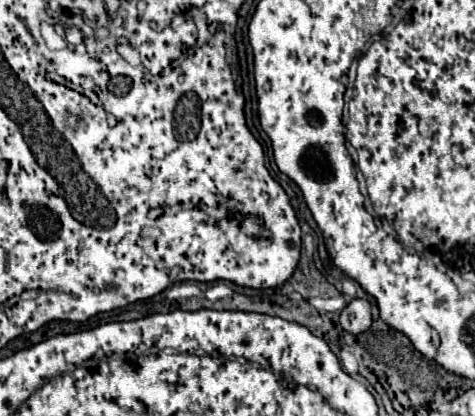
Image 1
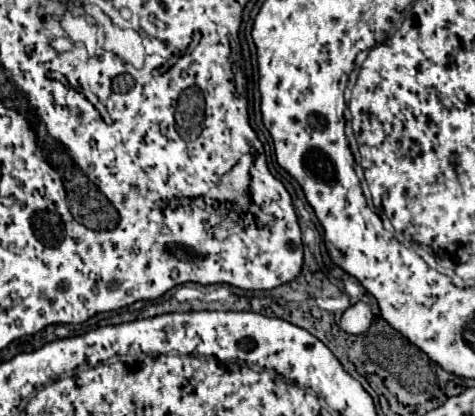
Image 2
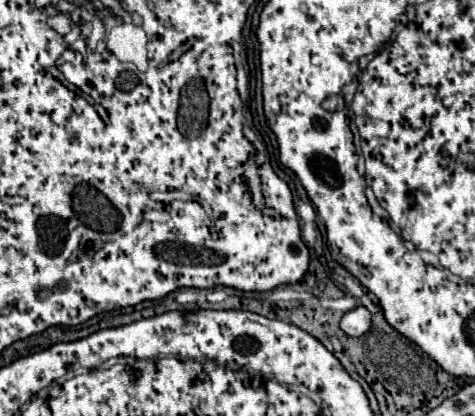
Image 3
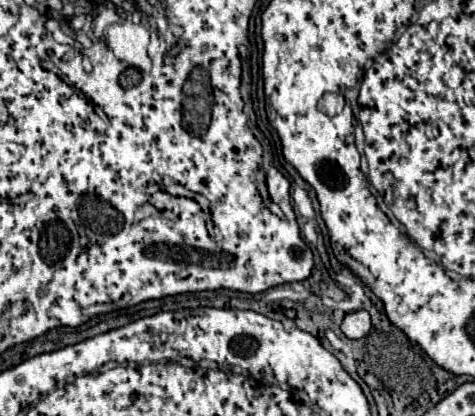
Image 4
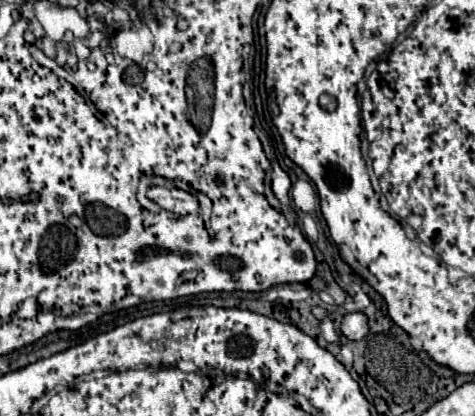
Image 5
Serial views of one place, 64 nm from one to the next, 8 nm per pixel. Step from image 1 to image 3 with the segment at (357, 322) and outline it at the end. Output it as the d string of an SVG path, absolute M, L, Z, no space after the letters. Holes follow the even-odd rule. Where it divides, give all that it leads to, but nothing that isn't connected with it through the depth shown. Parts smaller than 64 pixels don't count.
M358 306L350 312L346 312L342 322L340 322L340 328L348 336L362 336L370 328L370 312L364 306Z

